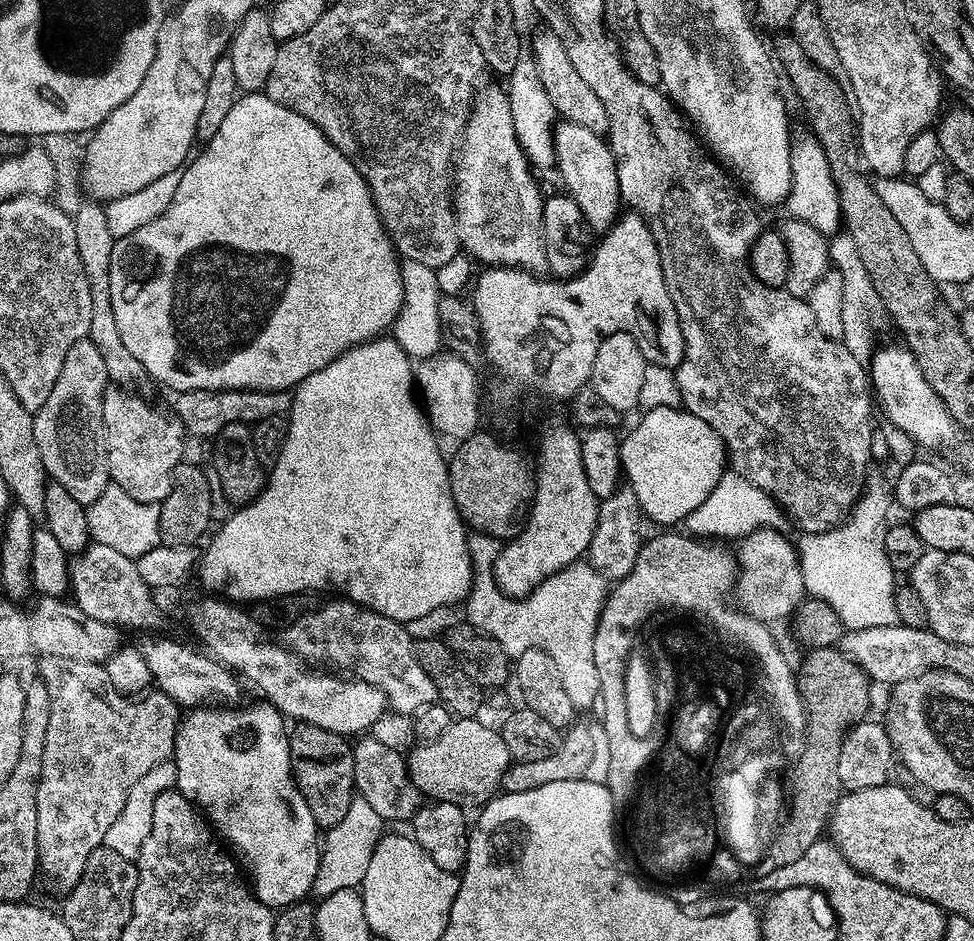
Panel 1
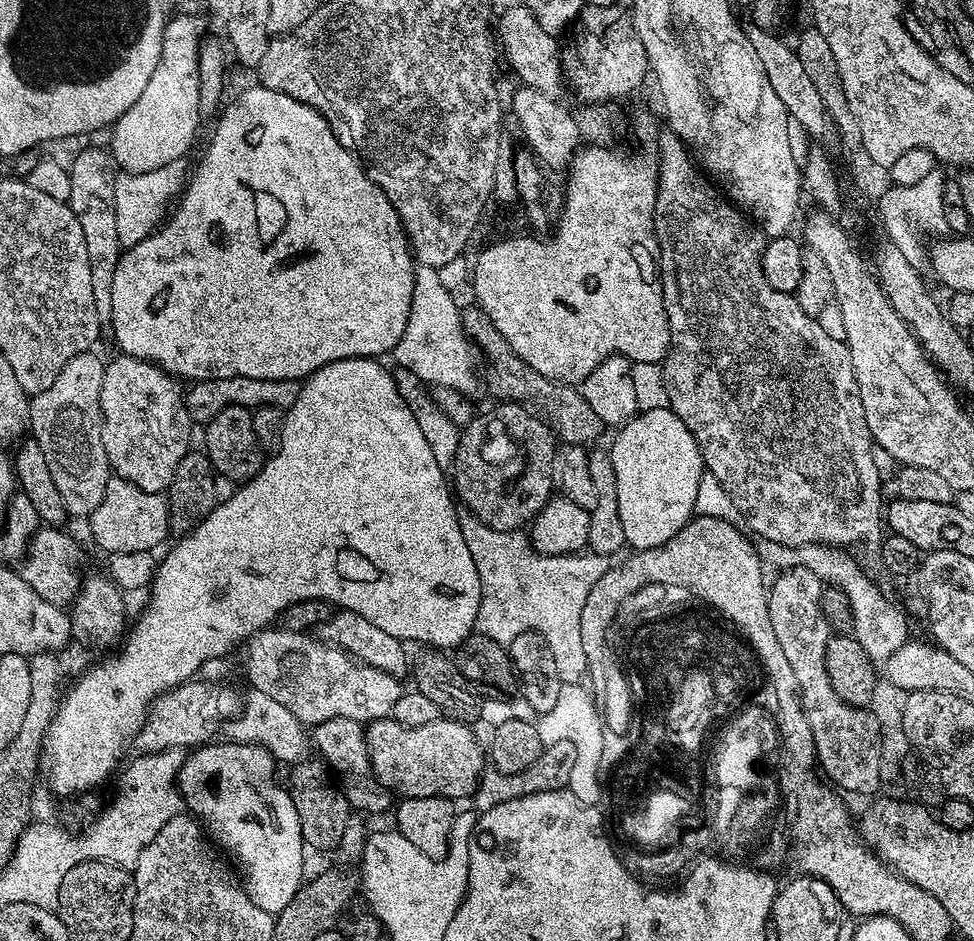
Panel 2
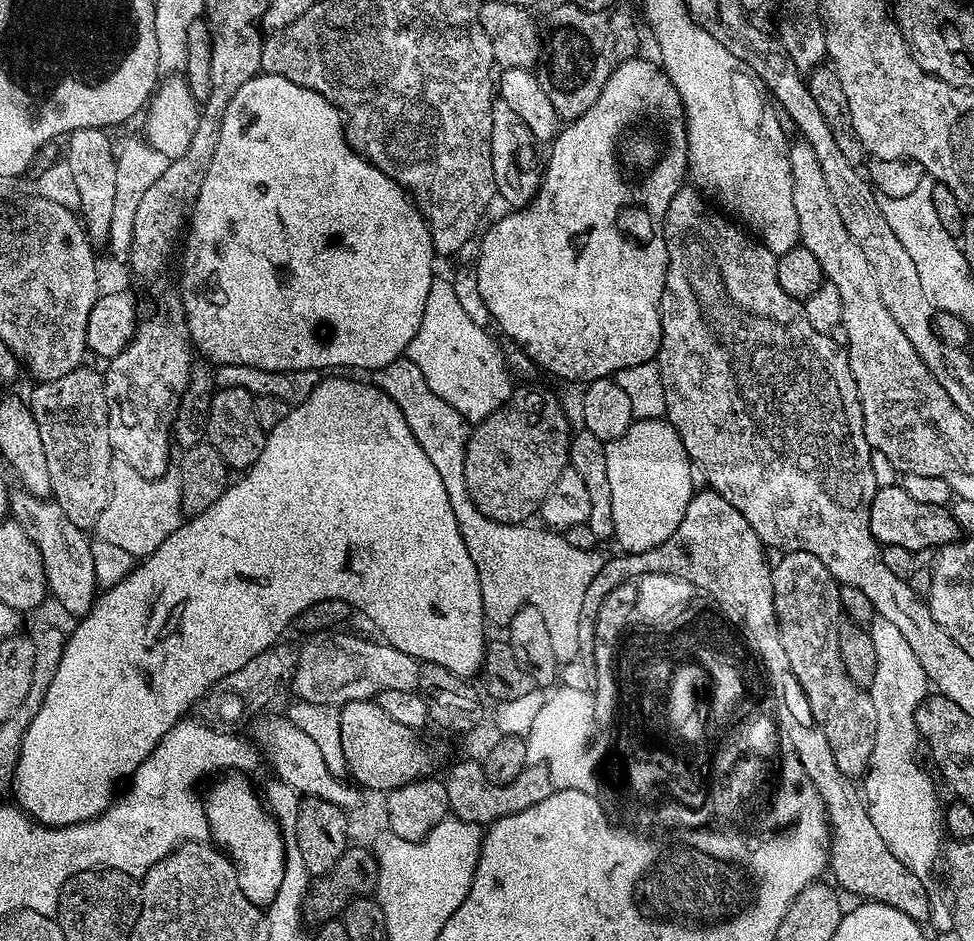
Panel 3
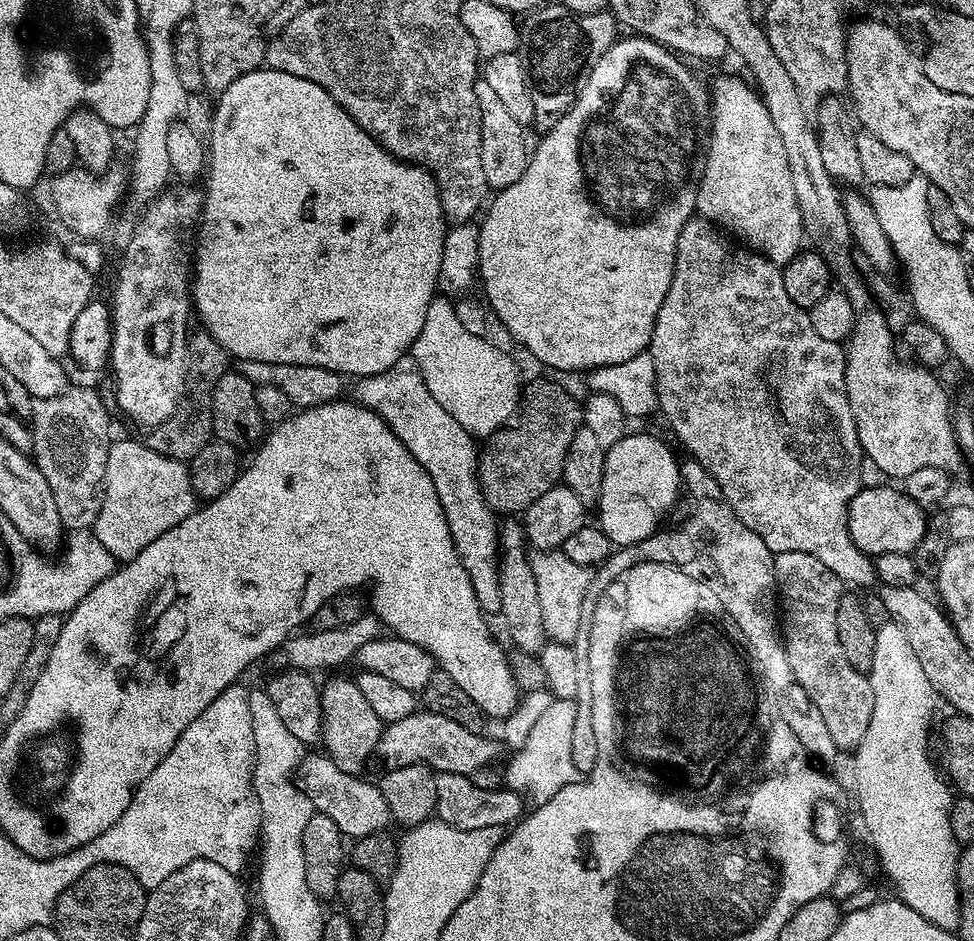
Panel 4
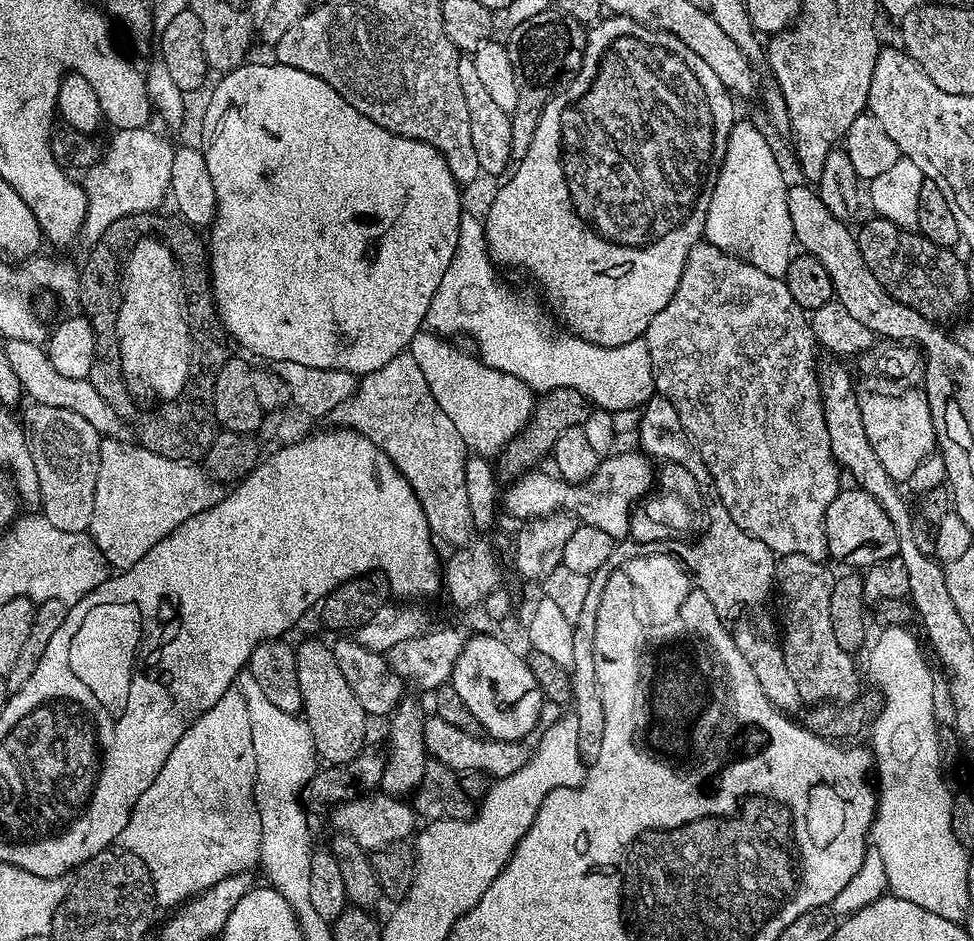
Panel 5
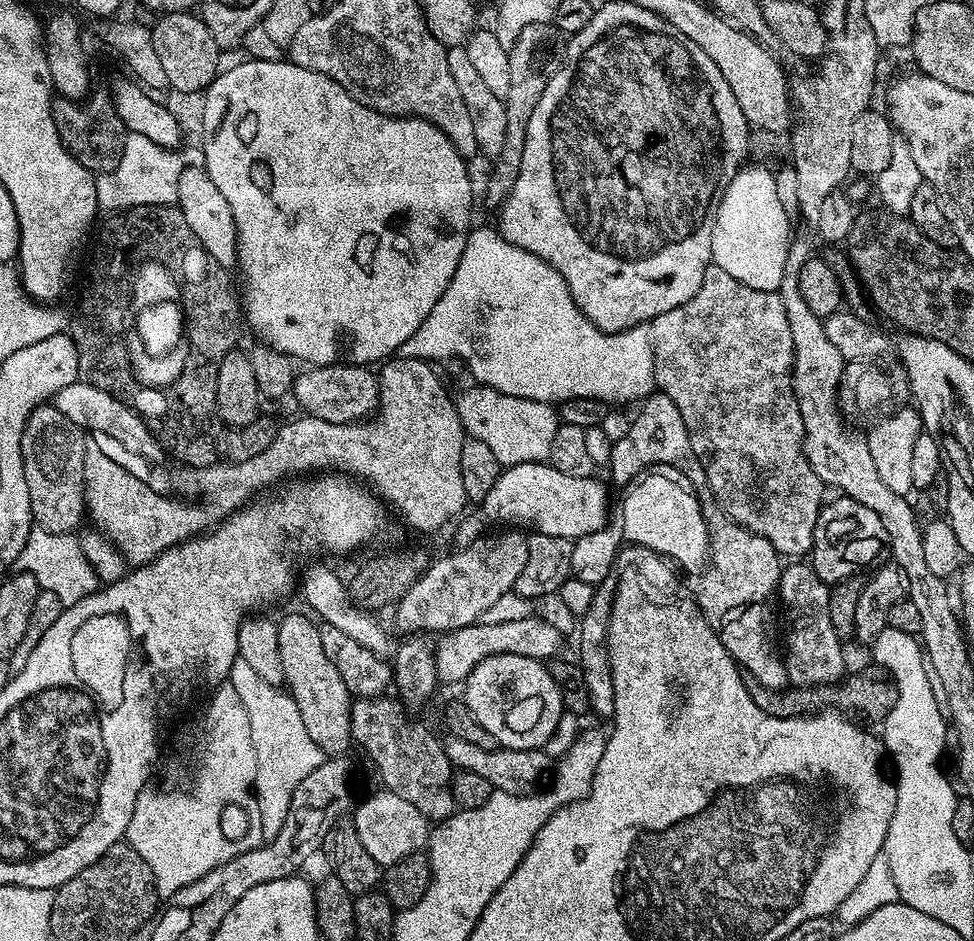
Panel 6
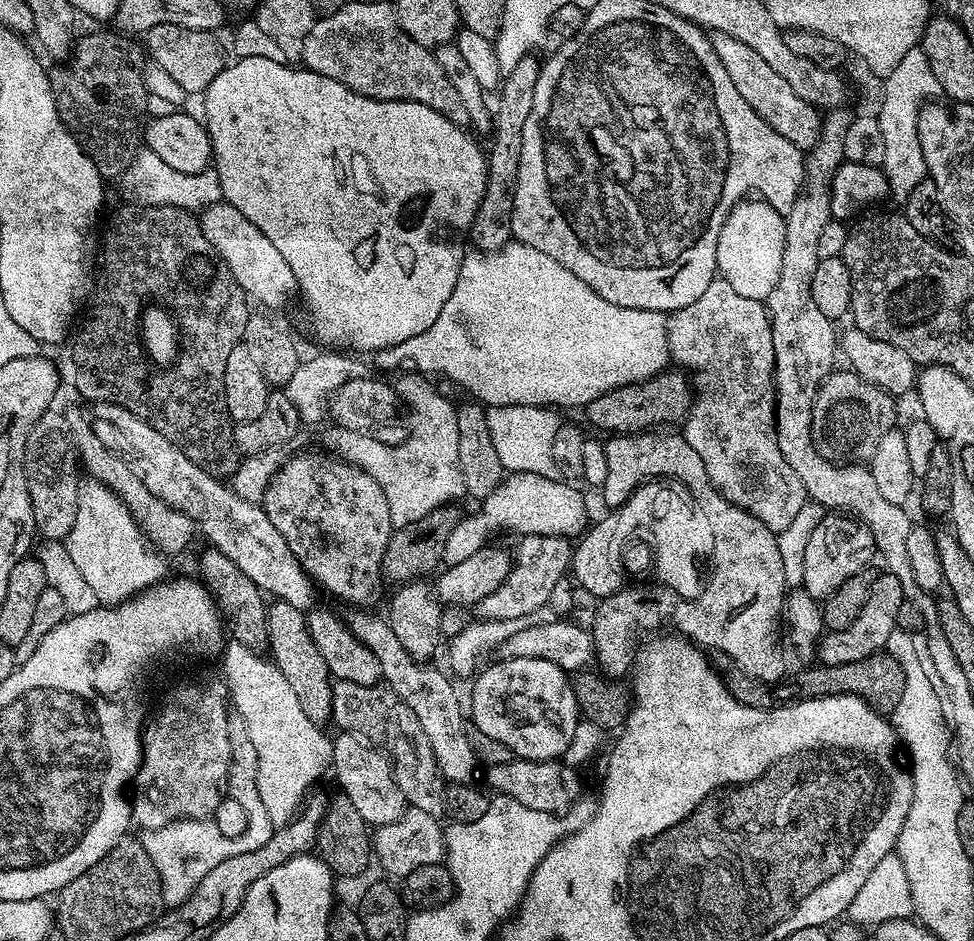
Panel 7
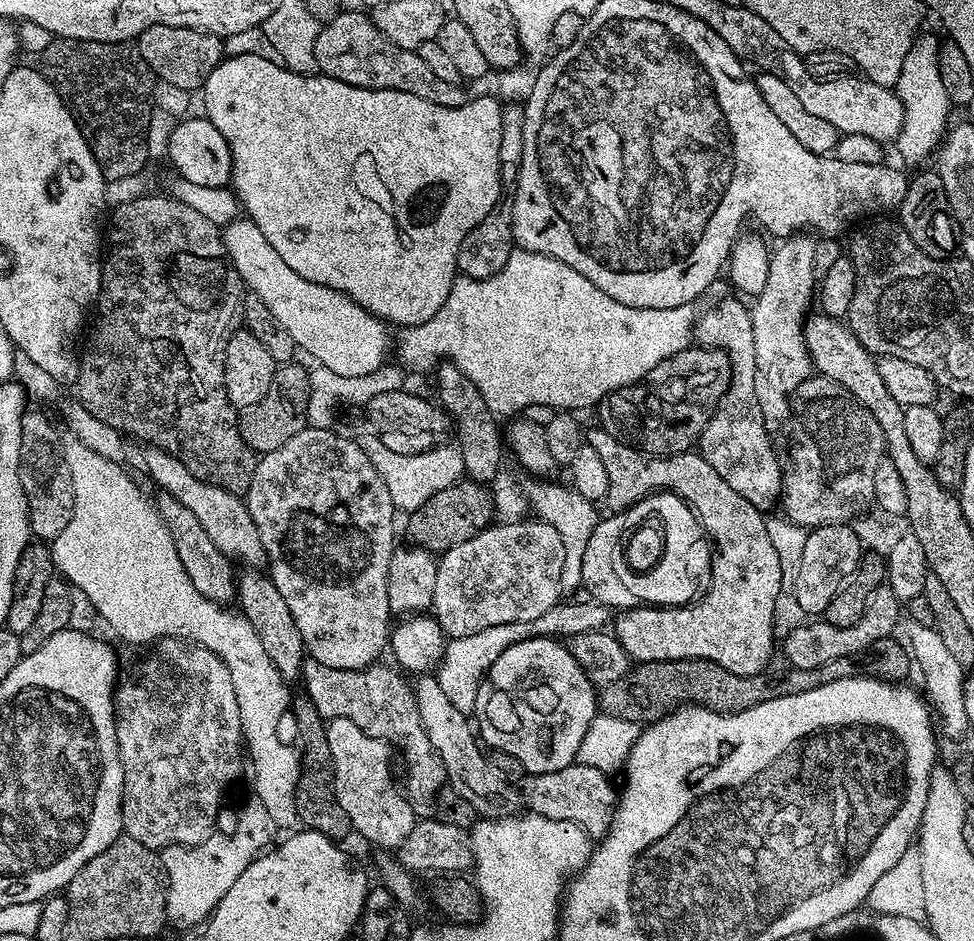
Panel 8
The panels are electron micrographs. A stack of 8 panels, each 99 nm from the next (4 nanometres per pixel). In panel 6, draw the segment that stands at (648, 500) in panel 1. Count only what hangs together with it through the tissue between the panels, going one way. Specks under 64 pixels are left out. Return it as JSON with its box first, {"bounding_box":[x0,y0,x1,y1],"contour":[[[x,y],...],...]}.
{"bounding_box":[482,460,609,542],"contour":[[[539,460],[509,464],[482,502],[484,516],[488,520],[501,520],[504,523],[501,525],[516,530],[561,536],[575,542],[579,536],[594,534],[594,530],[602,530],[609,523],[608,492],[603,482],[596,479],[595,475],[562,474],[553,464]]]}

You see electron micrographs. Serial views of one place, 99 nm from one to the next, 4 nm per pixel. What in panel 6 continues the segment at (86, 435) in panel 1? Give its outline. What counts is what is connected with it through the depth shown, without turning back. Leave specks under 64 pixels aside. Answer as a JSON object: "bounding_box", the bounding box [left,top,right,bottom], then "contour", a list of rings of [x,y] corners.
{"bounding_box":[22,406,86,533],"contour":[[[55,406],[33,410],[22,434],[22,462],[26,486],[30,490],[32,519],[39,527],[51,532],[75,533],[80,519],[85,519],[84,463],[86,433]]]}

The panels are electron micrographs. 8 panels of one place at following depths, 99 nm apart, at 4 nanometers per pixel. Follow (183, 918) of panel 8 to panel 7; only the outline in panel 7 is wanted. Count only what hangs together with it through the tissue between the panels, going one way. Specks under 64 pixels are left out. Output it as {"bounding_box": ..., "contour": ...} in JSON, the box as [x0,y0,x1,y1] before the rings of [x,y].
{"bounding_box":[142,714,274,906],"contour":[[[238,714],[231,717],[230,746],[232,747],[232,768],[228,771],[229,797],[233,796],[238,803],[244,804],[244,816],[248,819],[249,832],[241,834],[237,840],[231,840],[218,825],[215,819],[207,820],[175,820],[161,828],[153,828],[143,833],[142,839],[146,854],[150,854],[150,862],[160,875],[164,903],[175,906],[186,902],[190,894],[218,866],[218,862],[226,862],[226,858],[238,854],[246,854],[266,846],[270,842],[274,826],[270,818],[266,818],[266,806],[262,806],[262,798],[258,798],[258,754],[254,754],[254,742],[250,742],[250,733],[246,730],[246,722]]]}

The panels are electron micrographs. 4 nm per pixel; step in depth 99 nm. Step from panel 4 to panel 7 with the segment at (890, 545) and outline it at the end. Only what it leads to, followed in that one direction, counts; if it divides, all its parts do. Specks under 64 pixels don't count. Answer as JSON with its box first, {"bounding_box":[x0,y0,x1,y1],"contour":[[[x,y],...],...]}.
{"bounding_box":[803,514,876,602],"contour":[[[828,514],[815,527],[806,547],[803,591],[809,592],[818,602],[823,602],[854,574],[873,563],[876,543],[863,520],[847,514]]]}

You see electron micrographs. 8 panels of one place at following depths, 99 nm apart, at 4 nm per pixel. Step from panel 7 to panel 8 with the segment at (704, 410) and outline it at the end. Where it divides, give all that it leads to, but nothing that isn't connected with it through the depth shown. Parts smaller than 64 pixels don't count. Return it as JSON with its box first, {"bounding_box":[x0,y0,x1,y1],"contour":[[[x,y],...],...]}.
{"bounding_box":[695,300,784,510],"contour":[[[720,300],[713,308],[706,309],[704,313],[701,311],[695,321],[695,343],[725,352],[732,371],[730,386],[699,438],[698,451],[721,478],[726,478],[732,489],[746,498],[746,502],[755,508],[769,510],[777,507],[784,485],[784,471],[781,459],[779,462],[768,441],[770,429],[758,406],[758,394],[754,394],[754,326],[749,305],[740,300]]]}

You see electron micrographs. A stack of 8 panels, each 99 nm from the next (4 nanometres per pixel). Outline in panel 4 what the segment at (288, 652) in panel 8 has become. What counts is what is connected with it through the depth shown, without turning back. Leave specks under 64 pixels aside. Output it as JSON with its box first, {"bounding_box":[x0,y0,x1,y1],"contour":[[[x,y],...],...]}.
{"bounding_box":[320,676,384,776],"contour":[[[336,676],[328,680],[320,688],[320,714],[322,717],[322,748],[326,755],[342,770],[351,776],[359,776],[365,770],[368,759],[376,755],[376,747],[384,732],[384,724],[374,714],[374,709],[366,698],[362,698],[362,690],[358,690],[355,679],[347,680],[344,676]]]}

